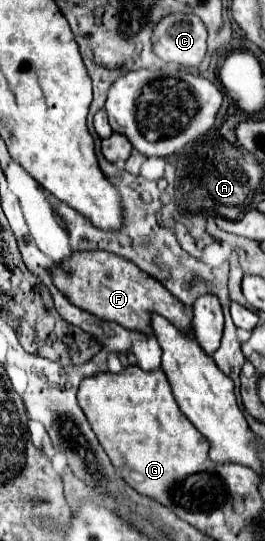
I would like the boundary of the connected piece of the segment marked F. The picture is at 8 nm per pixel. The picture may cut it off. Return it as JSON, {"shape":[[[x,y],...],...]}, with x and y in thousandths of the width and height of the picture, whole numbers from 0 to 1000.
{"shape":[[[287,464],[257,482],[196,497],[204,523],[249,549],[302,571],[332,571],[347,582],[408,593],[438,593],[460,604],[574,619],[566,586],[574,579],[596,579],[626,586],[649,601],[664,597],[679,612],[732,616],[725,590],[709,579],[709,567],[679,564],[619,527],[604,527],[581,512],[528,501],[491,482],[400,468],[400,464]]]}

